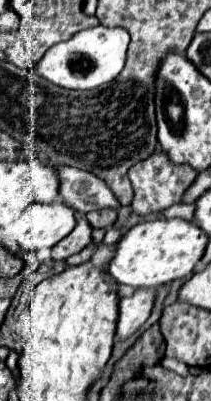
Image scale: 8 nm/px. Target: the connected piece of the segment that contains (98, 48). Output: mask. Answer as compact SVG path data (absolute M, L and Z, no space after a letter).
M89 27L81 33L75 33L69 41L61 41L47 49L47 53L37 63L37 73L45 79L49 79L53 85L65 87L65 89L95 89L99 85L105 85L113 81L123 65L125 65L125 53L129 45L129 33L121 27Z

